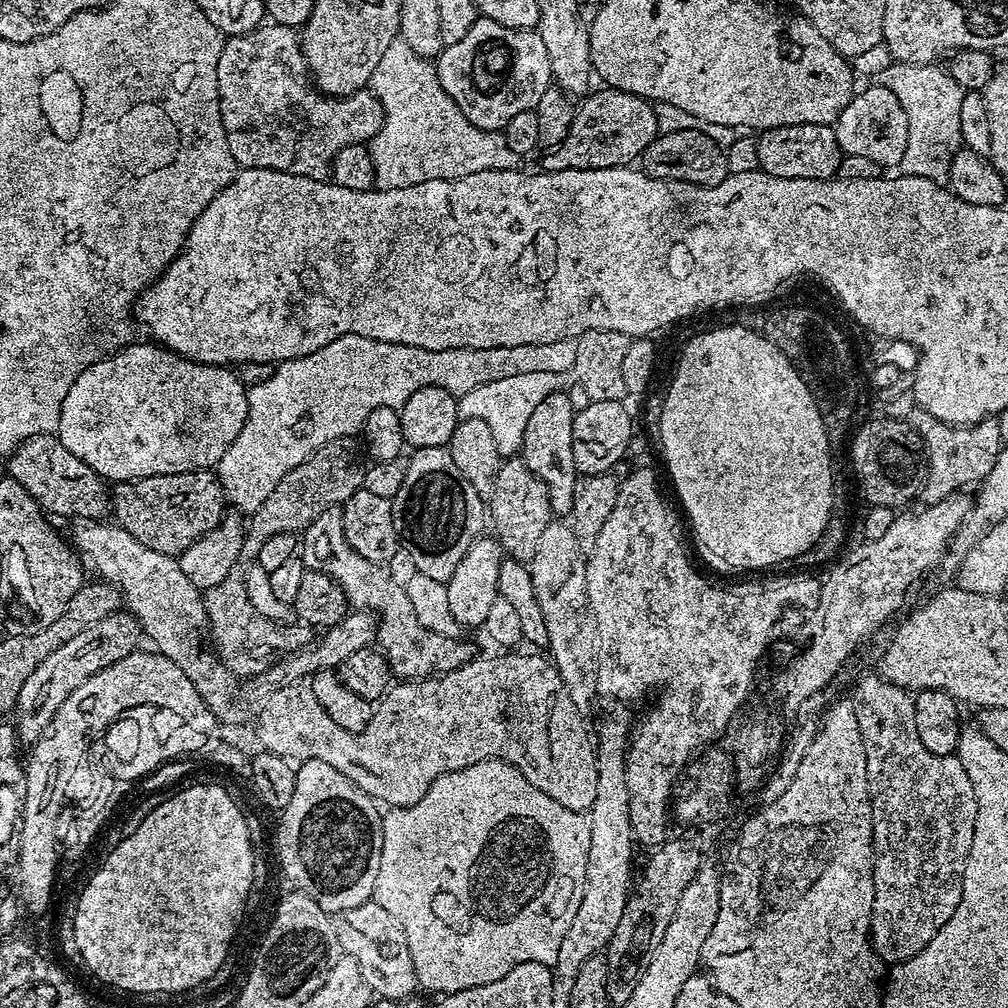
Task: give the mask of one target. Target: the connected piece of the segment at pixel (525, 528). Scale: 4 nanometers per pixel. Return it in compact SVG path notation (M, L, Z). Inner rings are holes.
M513 458L497 467L490 487L487 489L488 495L488 516L492 519L491 535L497 544L500 545L500 551L505 557L521 562L531 560L534 550L538 544L538 538L542 536L542 530L550 522L550 509L548 506L548 495L544 487L536 476L530 474L523 460Z

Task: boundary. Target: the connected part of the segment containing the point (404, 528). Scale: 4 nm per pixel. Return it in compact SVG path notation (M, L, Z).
M443 447L416 448L413 453L404 464L404 473L402 471L399 473L396 491L390 497L392 525L396 531L399 547L412 559L411 567L426 574L426 578L447 582L458 562L464 557L464 548L460 546L456 548L456 543L464 532L464 496L460 493L462 484L456 473L452 471L452 464Z

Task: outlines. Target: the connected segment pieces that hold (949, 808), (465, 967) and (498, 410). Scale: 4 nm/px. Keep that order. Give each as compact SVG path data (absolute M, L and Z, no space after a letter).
M873 674L857 682L856 693L851 693L850 699L856 705L868 763L868 790L872 794L876 866L872 946L885 965L895 966L905 964L926 950L944 927L957 919L965 903L964 875L978 844L978 798L974 794L974 782L959 758L930 754L930 750L926 750L918 734L916 701L907 688L900 688L883 676Z
M483 760L474 766L466 766L457 772L451 772L438 779L416 804L408 808L393 808L385 811L384 821L378 832L378 856L380 861L374 864L374 879L371 895L382 910L390 910L402 926L406 934L406 942L410 950L410 958L414 962L416 983L421 989L429 988L432 994L447 994L458 990L470 990L474 986L486 986L486 982L498 982L514 966L522 962L538 962L553 965L558 958L558 949L562 947L562 938L566 938L566 930L570 930L570 922L574 922L574 914L578 914L578 906L582 906L582 898L586 890L586 866L590 854L590 822L582 812L566 810L566 806L558 806L554 798L542 794L538 786L530 786L526 778L514 766L501 760Z
M530 372L520 374L510 374L504 378L490 380L485 384L478 384L469 388L458 400L458 408L464 416L480 418L489 427L492 440L498 446L504 444L515 445L524 426L530 416L530 410L549 395L557 391L557 373L554 372Z

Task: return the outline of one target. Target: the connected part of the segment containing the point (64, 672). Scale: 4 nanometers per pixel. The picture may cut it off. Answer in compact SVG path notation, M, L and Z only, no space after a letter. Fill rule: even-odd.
M117 610L102 618L102 622L94 622L89 628L82 630L82 634L70 638L70 642L42 658L30 678L22 682L22 690L16 699L14 729L19 743L25 746L33 745L54 718L63 700L96 672L137 651L136 639L141 639L141 636L136 617L127 610Z

